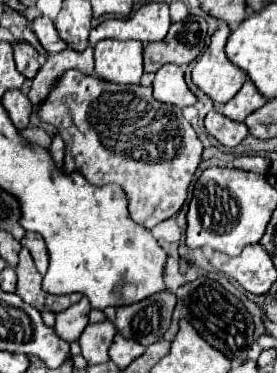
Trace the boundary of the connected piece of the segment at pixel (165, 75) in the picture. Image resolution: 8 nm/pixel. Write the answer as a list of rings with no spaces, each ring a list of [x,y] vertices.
[[[164,64],[152,82],[154,88],[154,98],[158,102],[174,104],[178,108],[196,104],[196,96],[190,92],[184,80],[184,70],[176,64]]]

